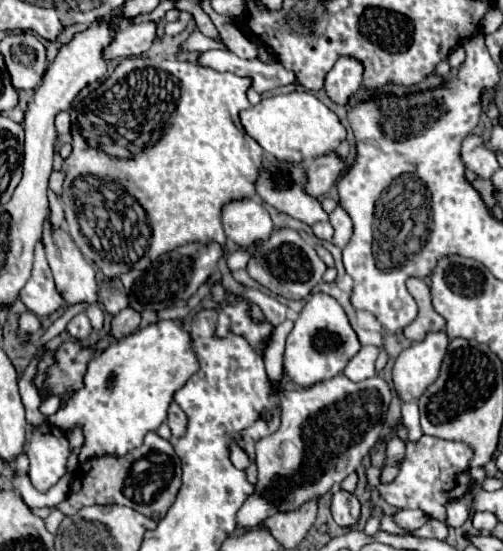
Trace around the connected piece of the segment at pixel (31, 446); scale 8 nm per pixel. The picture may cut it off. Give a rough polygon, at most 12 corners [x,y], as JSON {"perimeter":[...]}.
{"perimeter":[[45,422],[27,454],[33,486],[47,492],[65,476],[67,434]]}

